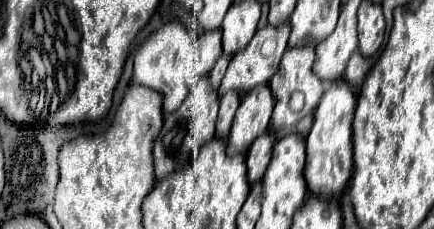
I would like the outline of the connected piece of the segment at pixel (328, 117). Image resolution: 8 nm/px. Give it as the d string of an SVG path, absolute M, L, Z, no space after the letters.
M343 78L331 82L327 92L321 96L315 116L313 116L313 126L307 136L307 164L305 164L305 180L307 188L313 194L319 196L339 196L353 170L353 132L351 132L351 122L353 122L353 112L355 112L355 92L351 84Z

